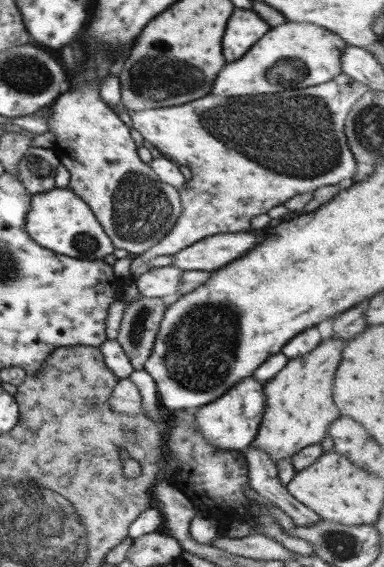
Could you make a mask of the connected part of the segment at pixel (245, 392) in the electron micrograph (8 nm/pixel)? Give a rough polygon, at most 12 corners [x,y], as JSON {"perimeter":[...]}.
{"perimeter":[[249,376],[194,415],[213,447],[244,451],[257,434],[263,386]]}

